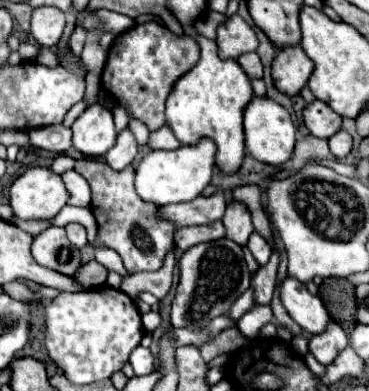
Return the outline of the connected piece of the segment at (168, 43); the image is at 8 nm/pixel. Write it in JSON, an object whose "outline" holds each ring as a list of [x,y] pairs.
{"outline":[[[154,21],[134,25],[112,41],[102,71],[102,87],[118,101],[120,107],[126,109],[130,117],[142,121],[148,131],[156,131],[166,125],[164,103],[176,79],[180,79],[180,75],[188,73],[198,63],[198,55],[198,43],[186,35],[176,37]]]}

